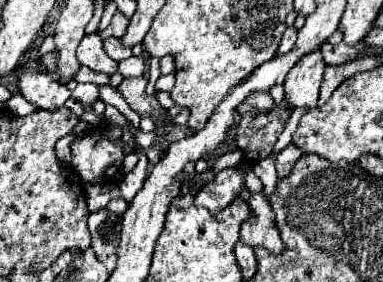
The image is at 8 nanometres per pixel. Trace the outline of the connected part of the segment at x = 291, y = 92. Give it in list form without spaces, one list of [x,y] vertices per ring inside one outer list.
[[[320,49],[310,51],[304,55],[286,75],[284,89],[286,89],[286,99],[290,107],[308,107],[314,109],[318,103],[318,91],[322,83],[326,63],[320,53]]]

